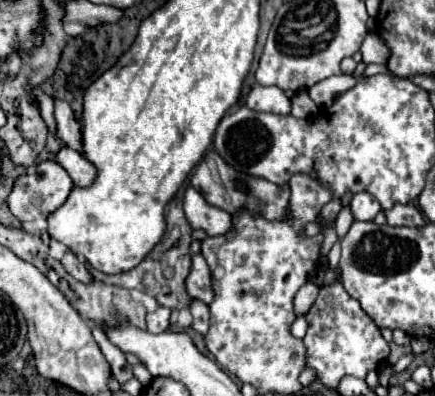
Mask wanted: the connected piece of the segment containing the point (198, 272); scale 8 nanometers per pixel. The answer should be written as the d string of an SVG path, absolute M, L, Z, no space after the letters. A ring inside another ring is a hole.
M193 255L191 273L185 279L185 289L191 299L201 299L205 303L211 303L211 273L207 269L207 261L203 261L201 255Z

